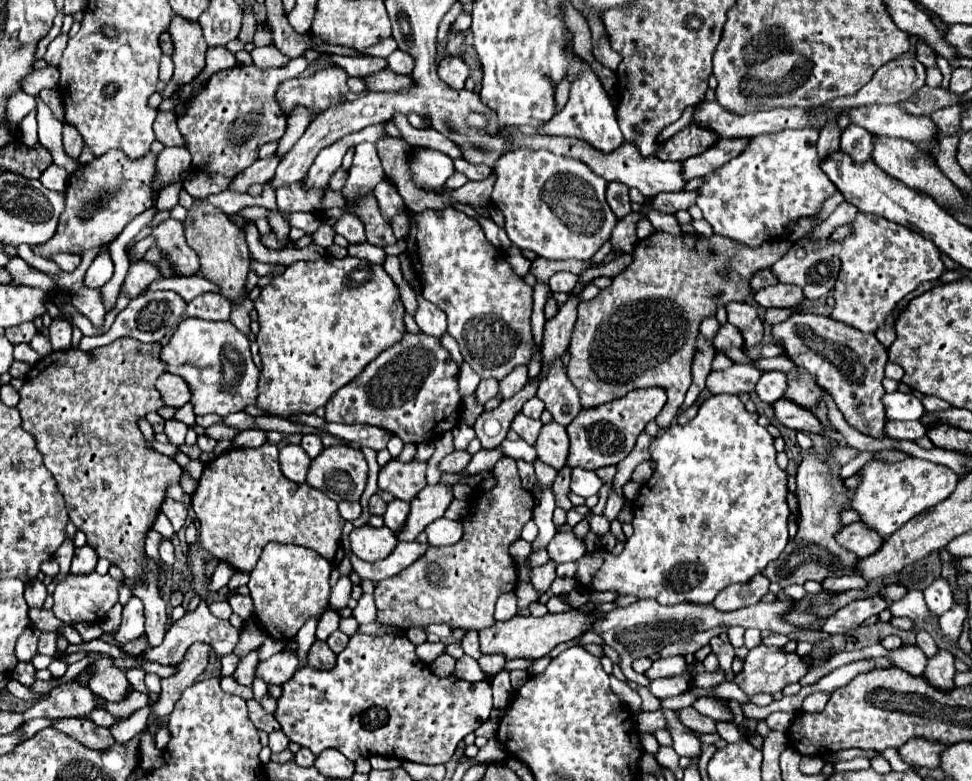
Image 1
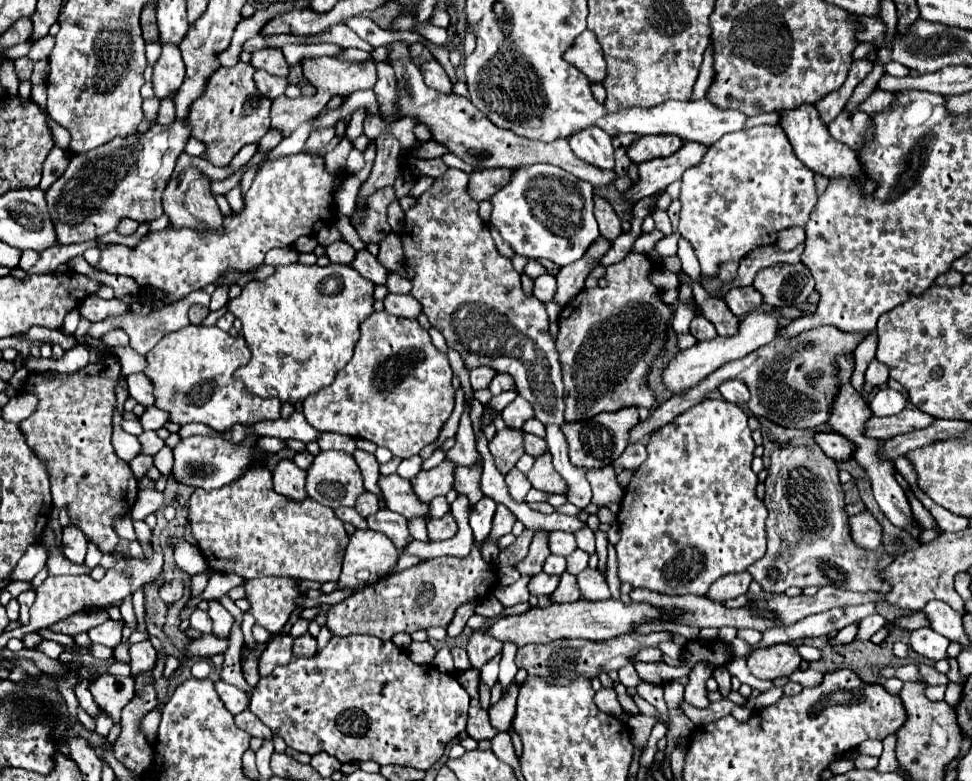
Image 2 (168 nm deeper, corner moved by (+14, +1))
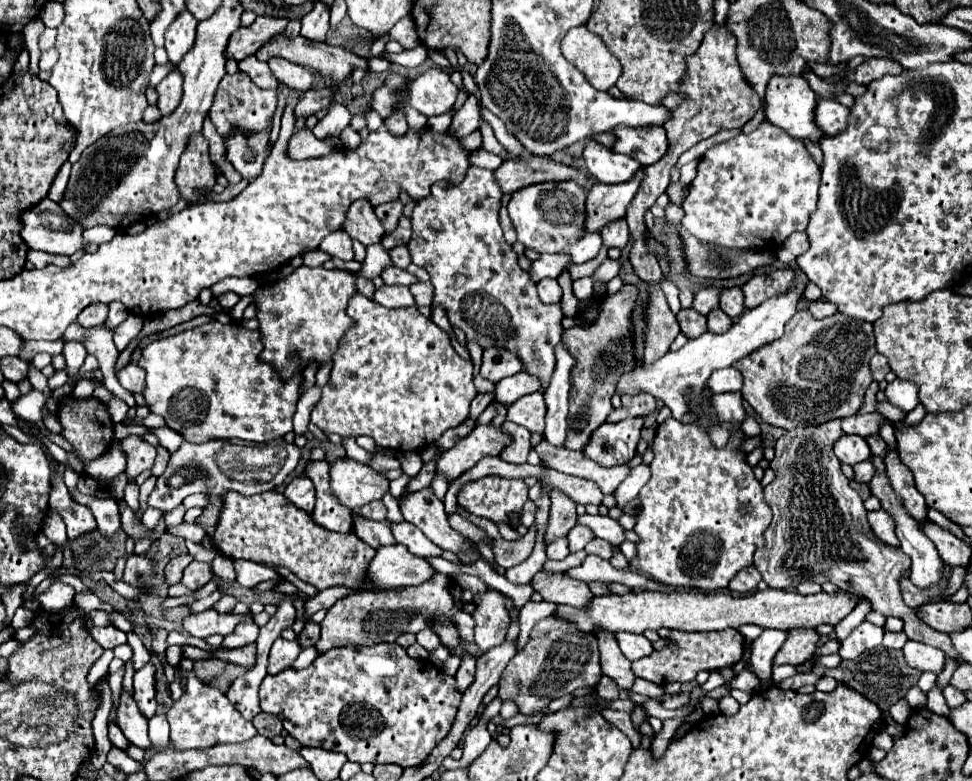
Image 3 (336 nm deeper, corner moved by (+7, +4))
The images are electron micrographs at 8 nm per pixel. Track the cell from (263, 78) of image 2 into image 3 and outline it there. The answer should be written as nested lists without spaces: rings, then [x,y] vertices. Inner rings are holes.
[[[255,55],[239,61],[239,71],[247,73],[249,79],[263,89],[277,89],[279,87],[279,81],[275,79],[275,75],[271,75],[271,69],[267,67],[267,63],[259,61]]]

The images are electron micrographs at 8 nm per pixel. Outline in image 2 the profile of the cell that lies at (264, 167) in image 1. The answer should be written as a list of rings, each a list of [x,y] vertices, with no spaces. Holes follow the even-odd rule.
[[[268,130],[268,134],[258,142],[258,152],[270,152],[274,146],[278,146],[278,142],[282,140],[282,132],[280,130]]]

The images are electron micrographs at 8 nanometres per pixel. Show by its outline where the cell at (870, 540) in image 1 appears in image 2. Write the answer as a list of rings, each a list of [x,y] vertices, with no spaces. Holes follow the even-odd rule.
[[[870,512],[850,518],[850,536],[856,546],[866,550],[876,550],[882,546],[882,528]]]

